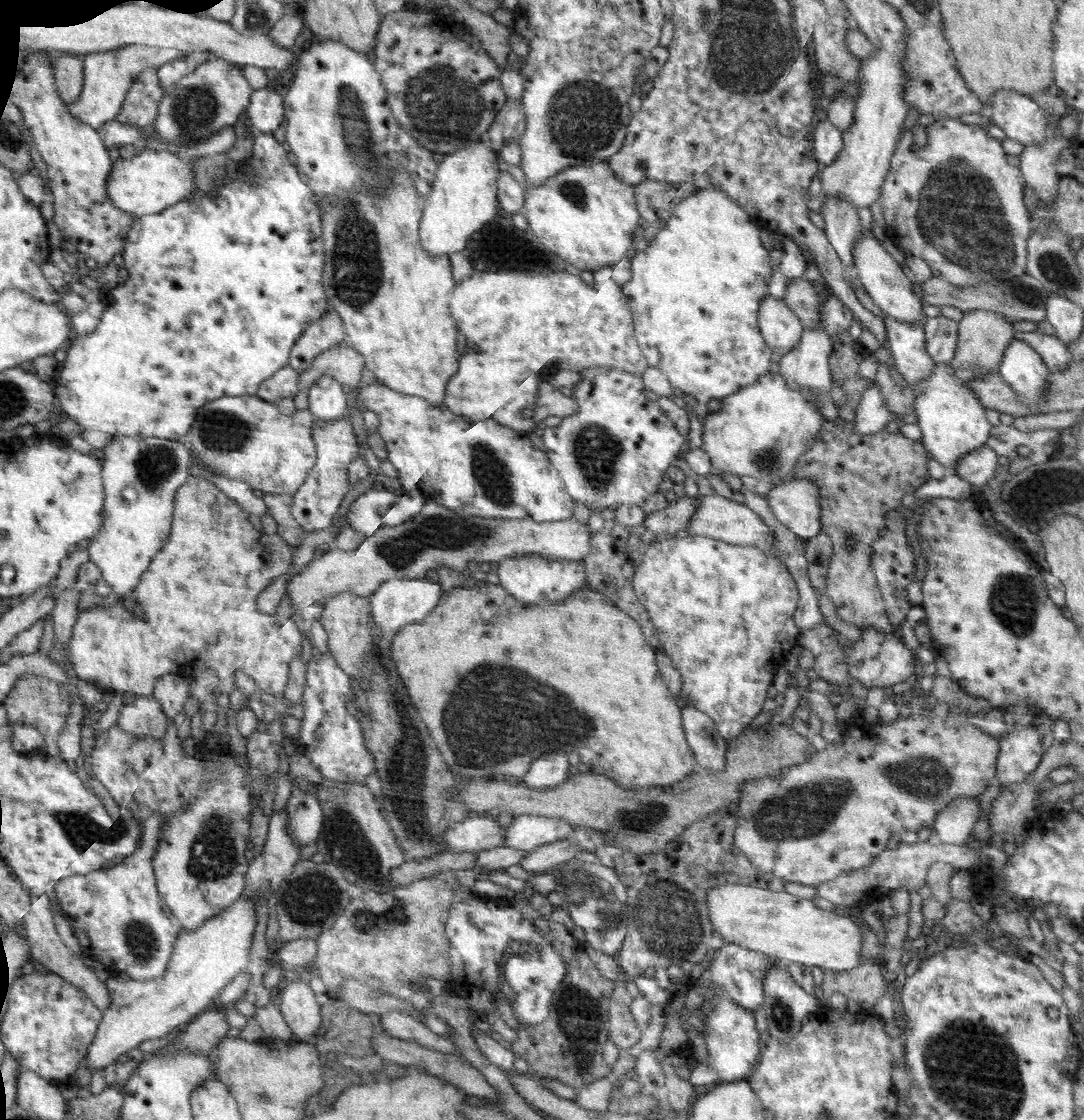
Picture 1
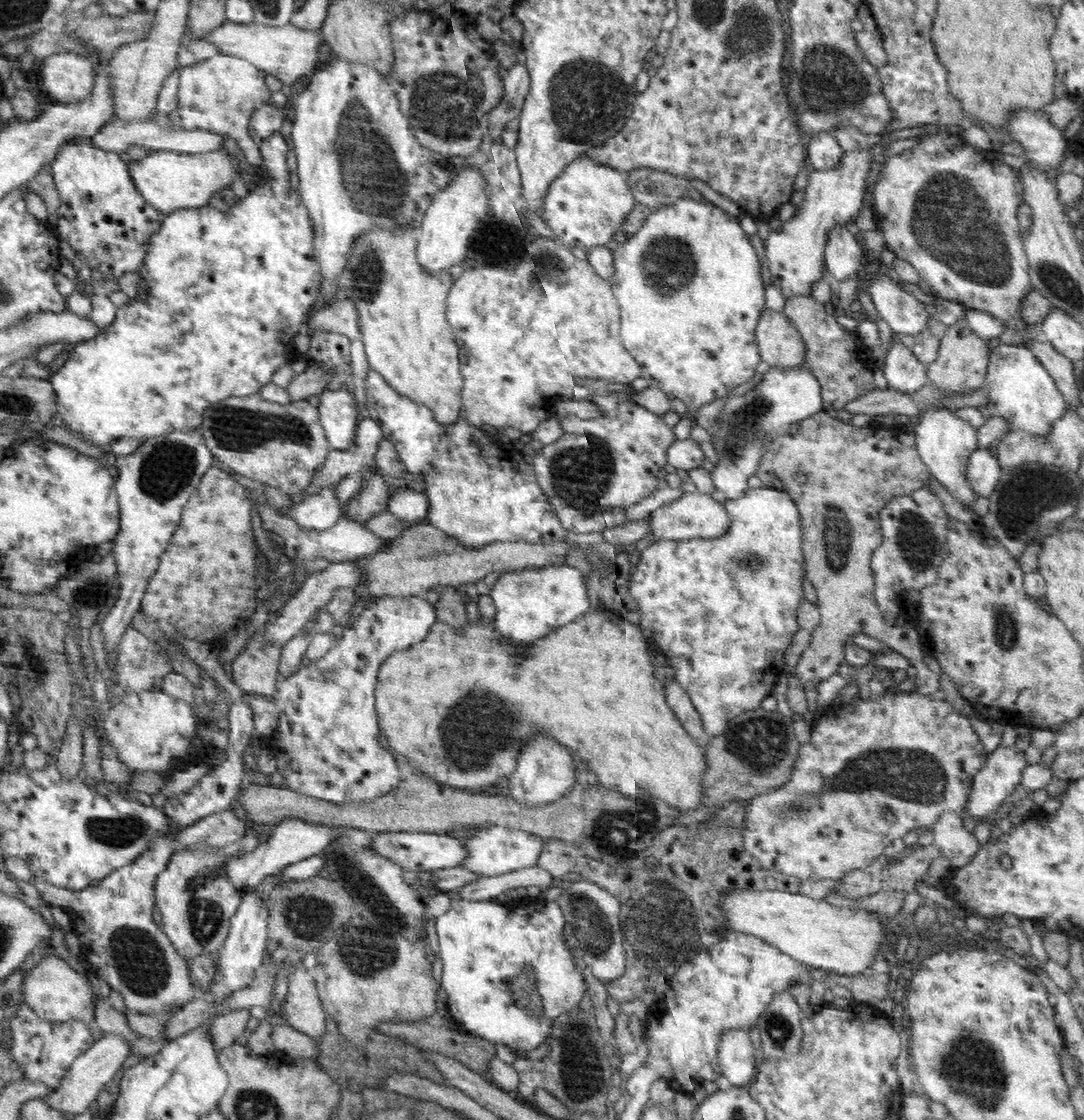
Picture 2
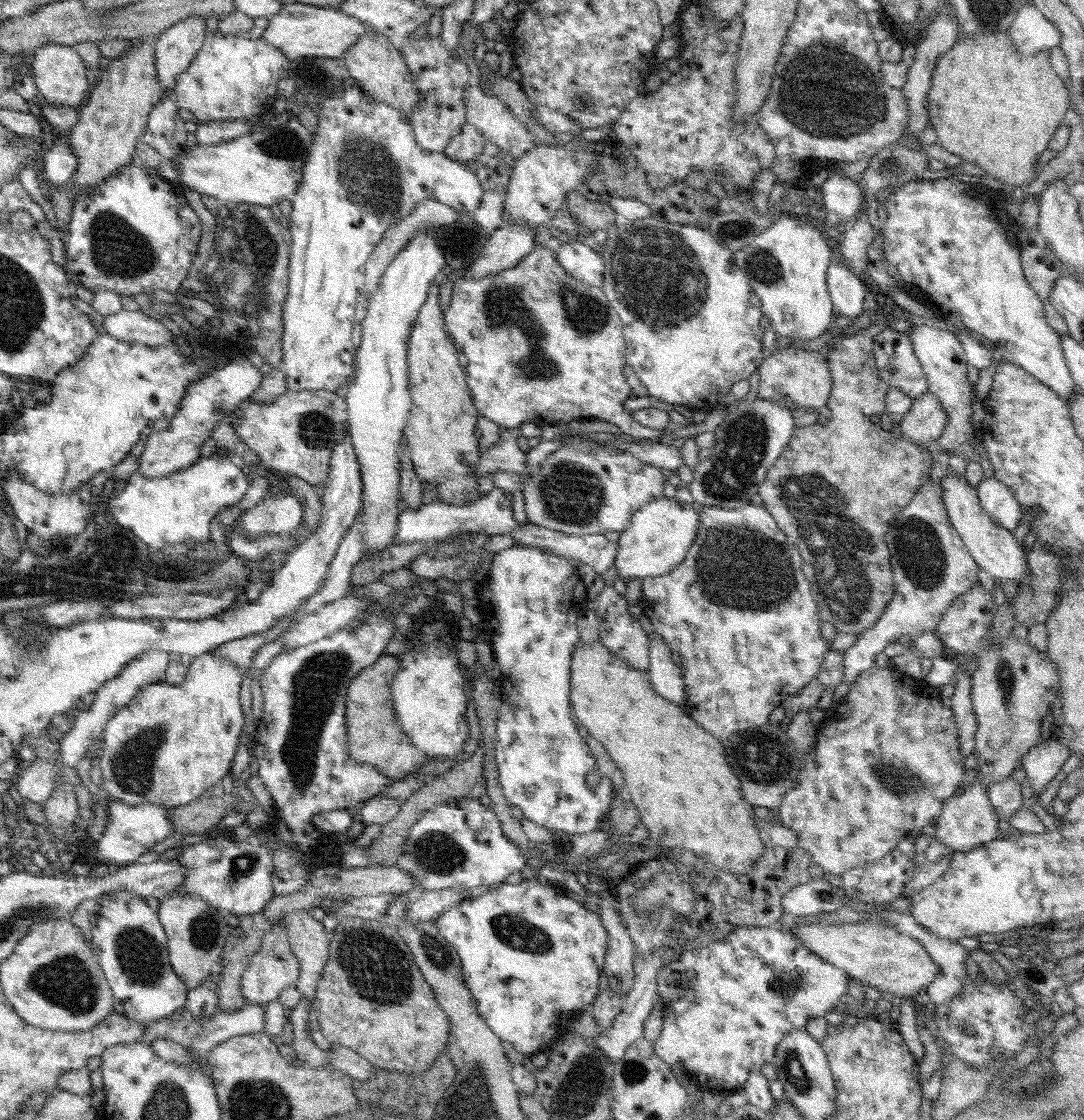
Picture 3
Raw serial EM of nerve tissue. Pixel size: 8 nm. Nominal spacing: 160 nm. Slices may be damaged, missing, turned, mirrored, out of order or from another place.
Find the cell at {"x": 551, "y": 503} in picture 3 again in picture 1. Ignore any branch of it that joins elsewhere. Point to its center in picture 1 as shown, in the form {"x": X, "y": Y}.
{"x": 614, "y": 452}

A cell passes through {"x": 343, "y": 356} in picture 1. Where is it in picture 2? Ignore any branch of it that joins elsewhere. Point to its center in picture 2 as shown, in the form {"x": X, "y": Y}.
{"x": 313, "y": 382}

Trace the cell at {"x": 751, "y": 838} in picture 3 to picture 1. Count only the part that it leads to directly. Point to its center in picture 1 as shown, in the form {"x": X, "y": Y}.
{"x": 500, "y": 682}

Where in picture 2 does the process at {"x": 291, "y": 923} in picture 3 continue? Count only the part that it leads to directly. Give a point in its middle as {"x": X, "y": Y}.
{"x": 304, "y": 1012}

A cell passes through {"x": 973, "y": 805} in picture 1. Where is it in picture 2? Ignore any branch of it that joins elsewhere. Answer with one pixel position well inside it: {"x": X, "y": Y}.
{"x": 958, "y": 845}

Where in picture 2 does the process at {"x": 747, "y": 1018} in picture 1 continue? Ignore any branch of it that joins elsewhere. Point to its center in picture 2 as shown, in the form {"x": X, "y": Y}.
{"x": 736, "y": 1058}

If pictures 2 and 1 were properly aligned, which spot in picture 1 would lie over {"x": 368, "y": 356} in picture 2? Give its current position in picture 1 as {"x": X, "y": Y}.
{"x": 360, "y": 355}

